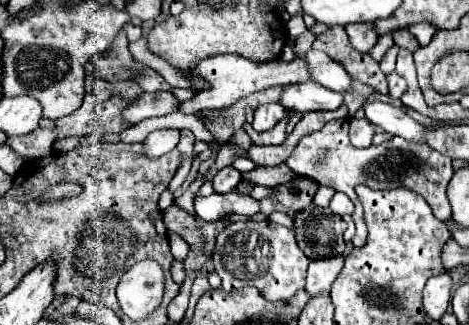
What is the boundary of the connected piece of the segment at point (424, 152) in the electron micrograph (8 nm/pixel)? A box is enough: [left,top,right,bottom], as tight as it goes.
[285,119,453,248]

